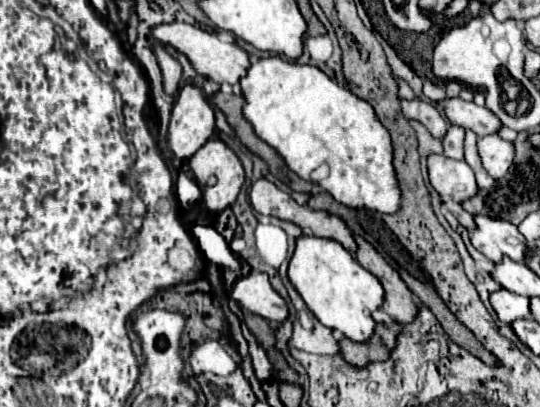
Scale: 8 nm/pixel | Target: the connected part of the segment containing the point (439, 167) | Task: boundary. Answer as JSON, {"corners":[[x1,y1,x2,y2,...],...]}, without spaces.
{"corners":[[442,154,428,156,430,184,442,198,452,198,462,202,478,192,474,170,464,160,450,160]]}

